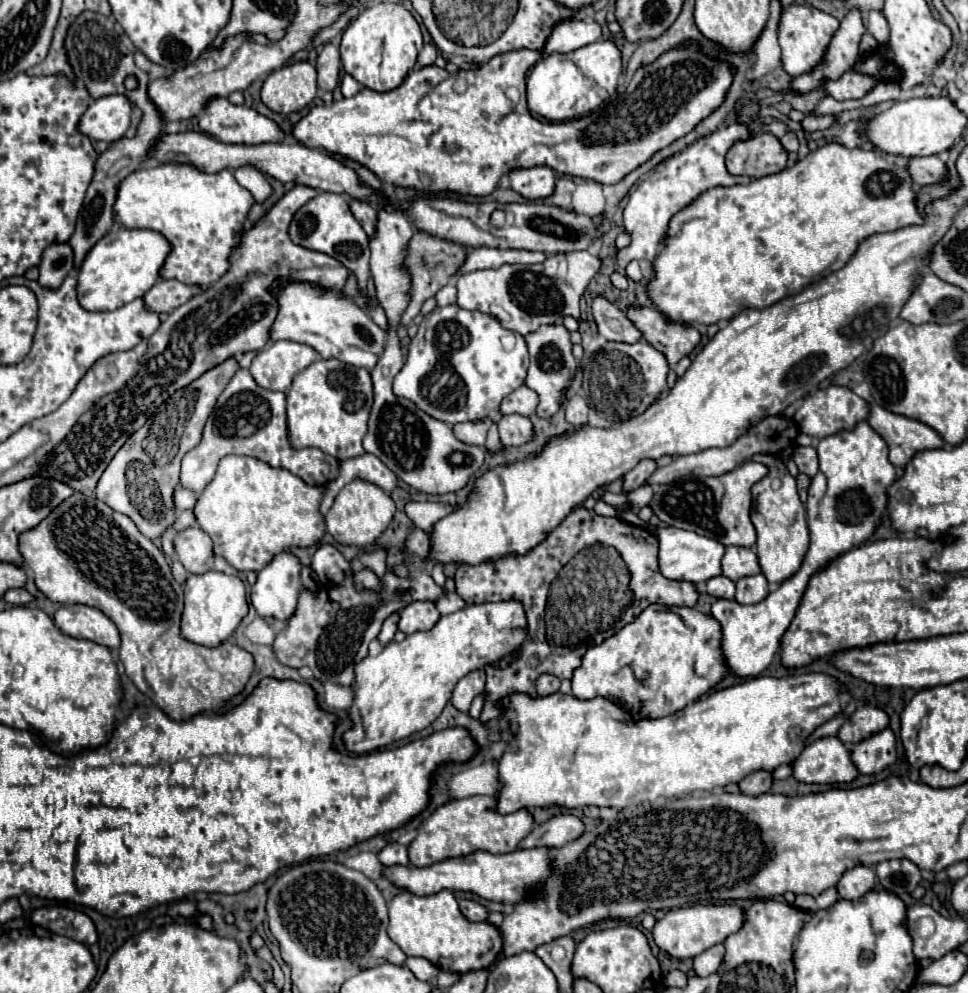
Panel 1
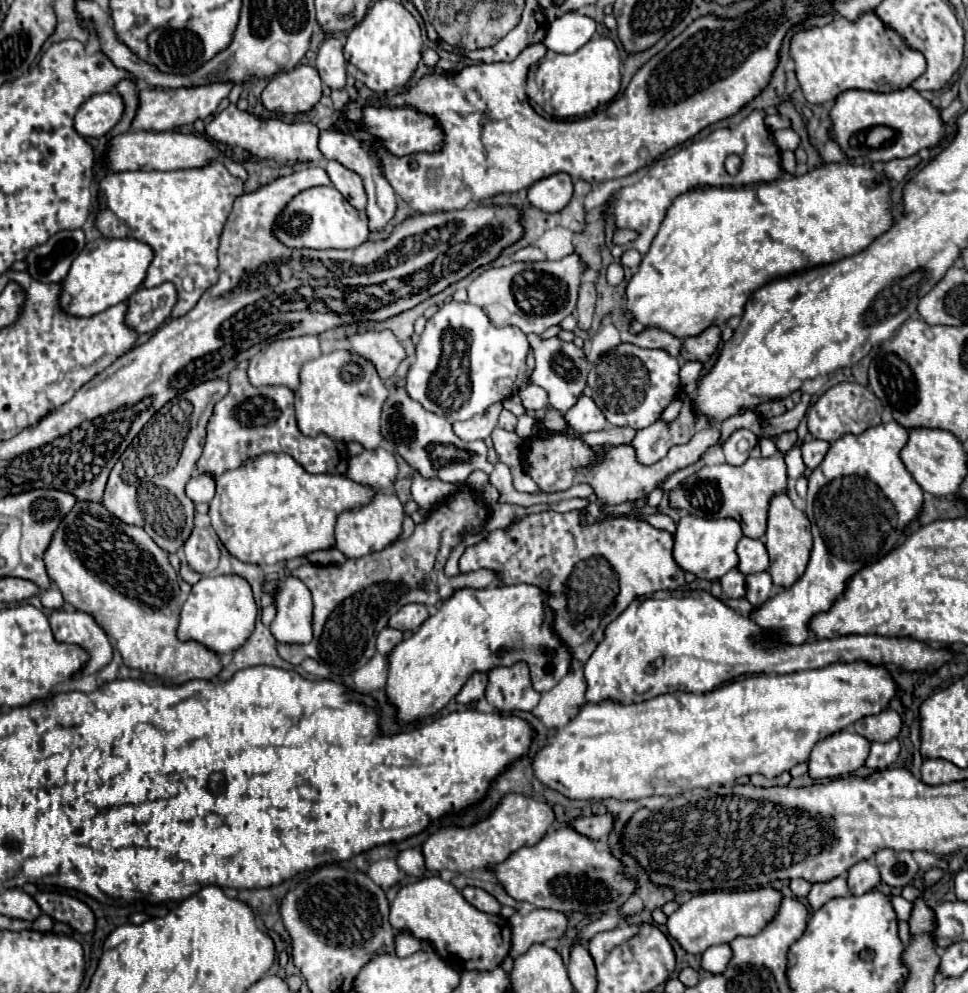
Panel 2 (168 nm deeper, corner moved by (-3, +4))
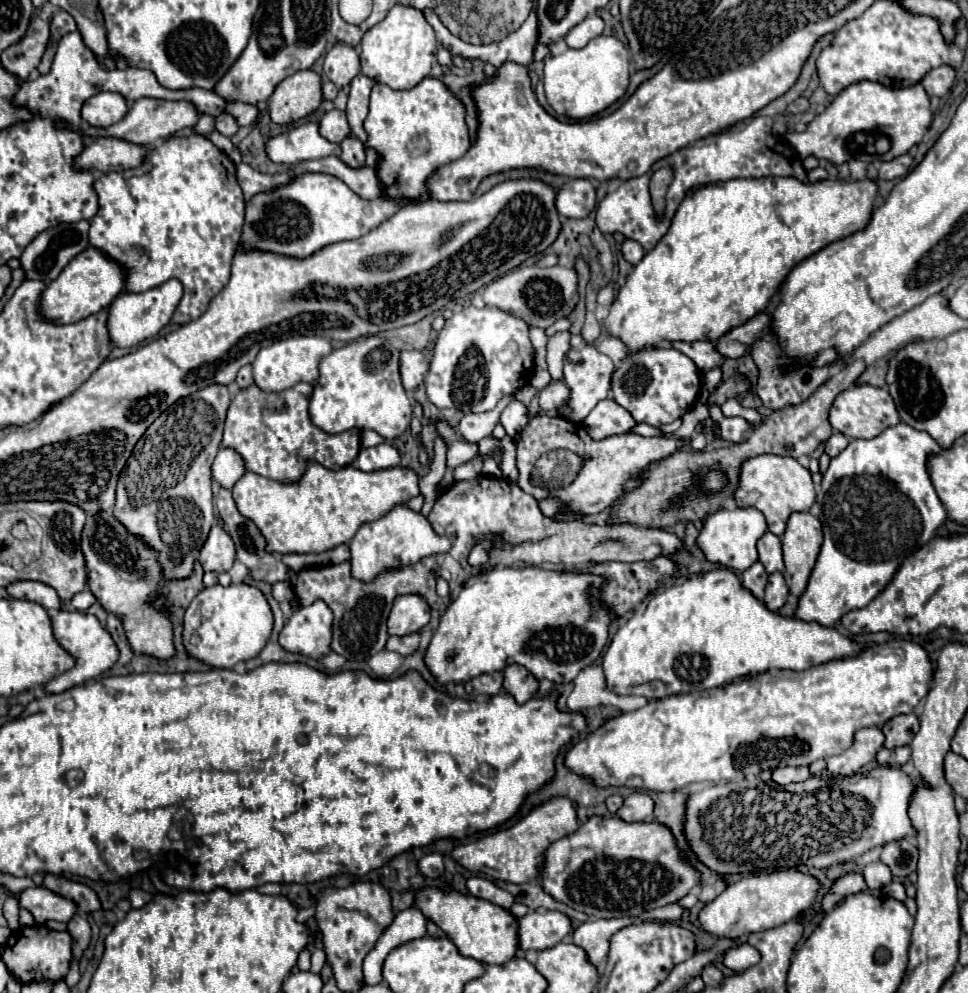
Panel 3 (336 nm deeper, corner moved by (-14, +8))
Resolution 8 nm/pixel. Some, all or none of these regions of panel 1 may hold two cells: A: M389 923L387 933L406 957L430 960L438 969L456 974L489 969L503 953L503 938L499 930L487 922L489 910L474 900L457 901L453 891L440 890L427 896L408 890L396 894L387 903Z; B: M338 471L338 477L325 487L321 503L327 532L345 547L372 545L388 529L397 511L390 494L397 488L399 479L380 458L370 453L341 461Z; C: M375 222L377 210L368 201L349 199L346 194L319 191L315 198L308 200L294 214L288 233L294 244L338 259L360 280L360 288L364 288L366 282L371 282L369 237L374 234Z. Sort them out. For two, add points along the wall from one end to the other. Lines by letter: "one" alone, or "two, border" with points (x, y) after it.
A: two, border (459, 901), (459, 909), (471, 921), (485, 921)
B: two, border (389, 494), (373, 483), (354, 479), (346, 483), (338, 491), (325, 515)
C: two, border (349, 199), (350, 213), (361, 225), (368, 237)

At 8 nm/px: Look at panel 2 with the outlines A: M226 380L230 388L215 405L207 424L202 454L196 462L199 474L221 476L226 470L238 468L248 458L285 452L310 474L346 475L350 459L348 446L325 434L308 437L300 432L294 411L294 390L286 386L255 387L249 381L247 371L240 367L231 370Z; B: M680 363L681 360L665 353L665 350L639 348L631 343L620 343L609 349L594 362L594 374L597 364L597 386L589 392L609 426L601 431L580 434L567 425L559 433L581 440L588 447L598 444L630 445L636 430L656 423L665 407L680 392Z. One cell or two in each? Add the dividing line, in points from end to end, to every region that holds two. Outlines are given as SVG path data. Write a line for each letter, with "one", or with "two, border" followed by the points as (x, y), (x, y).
A: one
B: two, border (609, 426), (630, 426), (636, 429)

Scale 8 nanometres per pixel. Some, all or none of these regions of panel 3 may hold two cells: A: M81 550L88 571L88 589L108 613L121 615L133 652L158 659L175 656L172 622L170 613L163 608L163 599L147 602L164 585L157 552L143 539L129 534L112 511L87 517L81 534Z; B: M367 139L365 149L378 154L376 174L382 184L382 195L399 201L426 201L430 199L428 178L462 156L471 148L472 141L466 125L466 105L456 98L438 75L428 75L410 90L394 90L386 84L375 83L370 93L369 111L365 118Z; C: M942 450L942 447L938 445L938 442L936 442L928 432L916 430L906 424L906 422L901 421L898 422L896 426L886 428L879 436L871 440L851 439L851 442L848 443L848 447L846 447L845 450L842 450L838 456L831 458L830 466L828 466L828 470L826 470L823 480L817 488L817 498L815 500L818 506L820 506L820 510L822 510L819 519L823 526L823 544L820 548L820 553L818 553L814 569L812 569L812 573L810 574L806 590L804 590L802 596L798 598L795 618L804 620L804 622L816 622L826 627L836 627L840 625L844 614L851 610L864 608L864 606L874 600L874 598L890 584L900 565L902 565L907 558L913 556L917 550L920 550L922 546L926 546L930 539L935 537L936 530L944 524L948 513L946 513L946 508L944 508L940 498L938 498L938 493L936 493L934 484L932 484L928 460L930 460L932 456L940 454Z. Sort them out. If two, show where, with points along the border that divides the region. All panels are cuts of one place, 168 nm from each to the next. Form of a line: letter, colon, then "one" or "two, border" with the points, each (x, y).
A: one
B: one
C: one

